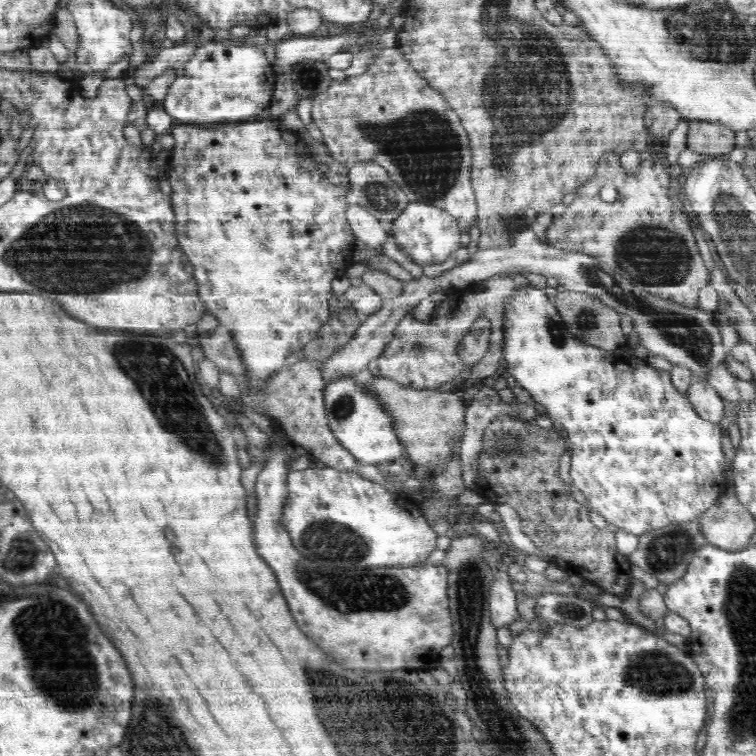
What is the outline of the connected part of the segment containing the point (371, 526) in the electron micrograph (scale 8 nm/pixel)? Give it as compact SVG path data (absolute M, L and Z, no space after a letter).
M310 466L306 470L289 472L287 487L288 496L284 503L282 520L293 547L314 566L326 568L330 576L338 574L336 570L340 570L340 582L344 582L344 572L357 570L360 566L402 567L425 562L435 549L439 537L428 524L419 505L391 493L388 489L384 490L382 486L362 476L328 466L320 469Z

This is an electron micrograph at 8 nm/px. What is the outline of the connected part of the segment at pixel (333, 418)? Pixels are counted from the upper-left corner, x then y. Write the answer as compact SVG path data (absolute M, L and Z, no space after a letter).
M365 371L357 377L346 376L325 384L325 414L330 431L352 456L363 464L385 466L403 455L404 445L396 437L392 417L382 409L378 398L365 390L365 382L371 377L374 376Z

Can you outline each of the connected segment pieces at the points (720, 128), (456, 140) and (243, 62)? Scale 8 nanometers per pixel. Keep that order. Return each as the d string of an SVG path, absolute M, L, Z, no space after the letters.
M691 121L687 148L702 155L727 155L735 148L735 131L722 123Z
M392 47L384 49L376 60L366 68L366 72L362 72L362 74L358 76L346 77L343 81L333 80L326 89L326 92L314 96L311 102L311 116L313 122L318 125L323 136L323 143L327 145L331 156L336 162L340 162L340 164L348 168L352 168L357 162L368 161L382 165L382 168L385 168L389 172L392 180L403 190L404 195L406 195L410 202L427 203L449 212L458 222L457 226L460 229L461 243L466 246L470 242L469 230L477 222L478 204L476 203L475 193L471 187L473 156L471 155L466 129L456 112L454 112L454 109L450 108L445 97L437 90L429 87L429 84L414 70L414 68L410 67L410 63L408 63L408 60L398 48Z
M226 36L197 47L194 57L175 71L176 80L169 86L168 94L161 100L160 106L179 124L258 119L258 115L270 106L278 75L266 59L262 48L253 43L247 43L244 46L235 45Z

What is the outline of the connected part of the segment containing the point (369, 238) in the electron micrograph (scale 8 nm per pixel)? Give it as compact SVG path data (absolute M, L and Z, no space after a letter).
M356 204L348 205L346 218L355 238L364 242L368 248L372 248L377 254L382 254L382 246L390 237L388 230L391 227L391 221L378 220L363 206Z

